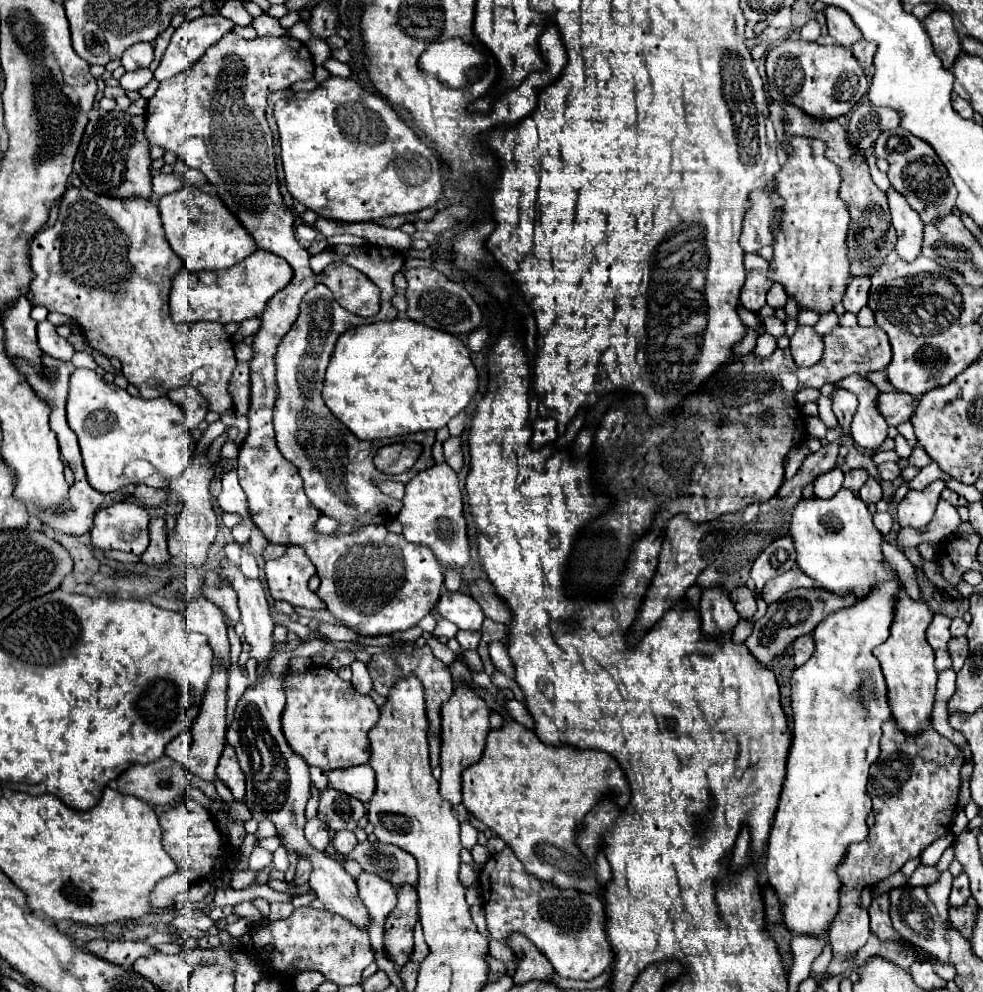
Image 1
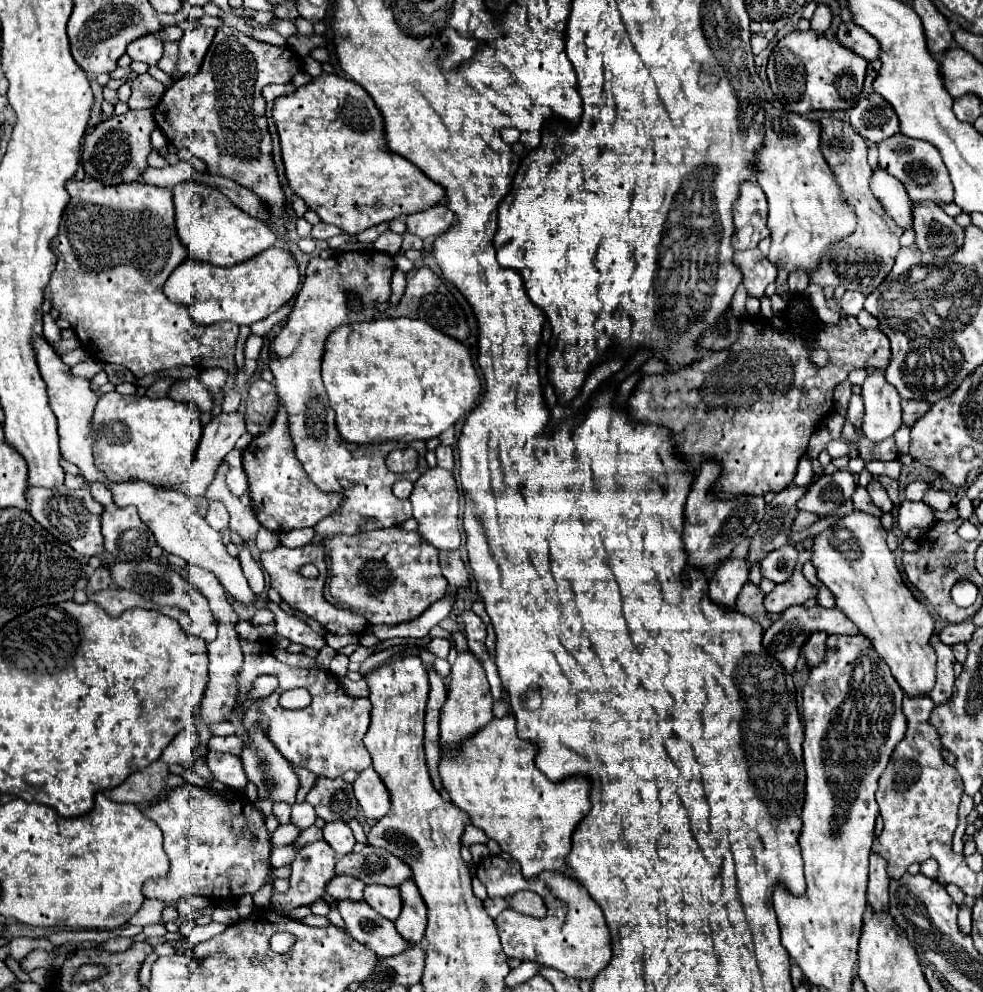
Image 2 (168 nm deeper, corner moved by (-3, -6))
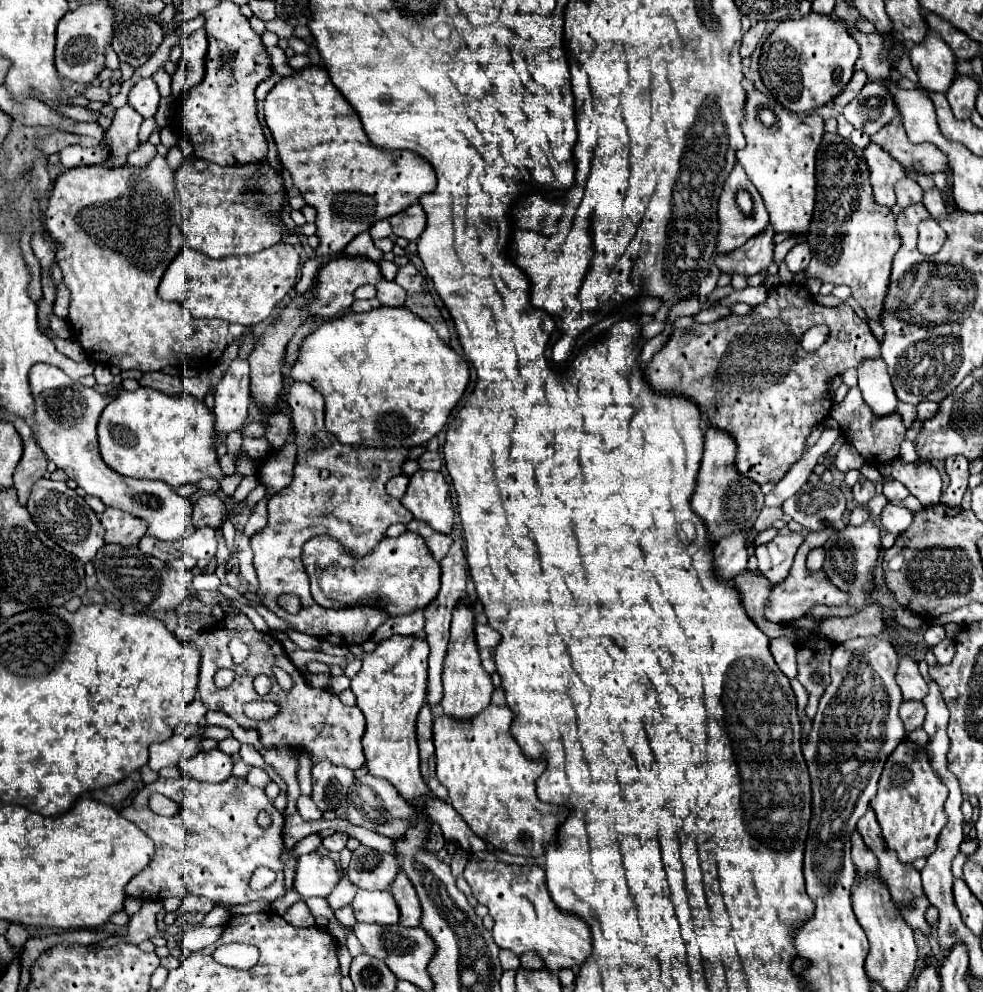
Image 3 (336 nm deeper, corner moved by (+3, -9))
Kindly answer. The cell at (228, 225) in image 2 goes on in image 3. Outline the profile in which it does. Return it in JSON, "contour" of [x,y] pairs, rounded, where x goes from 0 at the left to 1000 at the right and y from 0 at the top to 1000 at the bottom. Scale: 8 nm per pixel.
{"contour":[[[196,158],[196,160],[188,160],[186,168],[178,174],[178,186],[184,203],[184,217],[186,217],[184,231],[194,251],[200,251],[215,261],[225,261],[235,257],[257,257],[286,243],[286,229],[280,227],[276,221],[272,221],[270,215],[286,213],[290,205],[290,195],[288,195],[290,186],[288,186],[288,178],[274,166],[223,168],[209,160]]]}

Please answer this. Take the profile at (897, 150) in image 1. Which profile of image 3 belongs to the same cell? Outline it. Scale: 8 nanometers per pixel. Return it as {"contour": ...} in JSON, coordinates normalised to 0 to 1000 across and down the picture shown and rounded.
{"contour":[[[915,118],[900,126],[900,130],[896,130],[892,138],[886,138],[886,142],[896,146],[896,150],[900,150],[910,162],[915,162],[921,172],[933,172],[943,178],[963,172],[961,154],[953,150],[949,144],[929,146],[927,142],[923,142]]]}

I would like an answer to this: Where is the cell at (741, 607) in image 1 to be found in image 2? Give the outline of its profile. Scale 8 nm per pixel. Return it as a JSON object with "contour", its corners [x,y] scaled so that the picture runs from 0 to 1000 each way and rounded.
{"contour":[[[760,587],[760,589],[756,591],[756,595],[752,597],[748,611],[750,611],[750,615],[752,615],[754,619],[766,623],[766,625],[772,627],[776,633],[782,633],[786,627],[780,623],[780,617],[778,617],[778,613],[776,613],[776,605],[778,605],[778,599],[774,597],[774,593],[768,591],[768,589],[764,589],[764,587]]]}

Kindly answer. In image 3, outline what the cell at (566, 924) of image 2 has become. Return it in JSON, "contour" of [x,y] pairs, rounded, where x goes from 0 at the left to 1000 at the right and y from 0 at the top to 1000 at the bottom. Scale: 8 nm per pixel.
{"contour":[[[491,860],[489,864],[479,862],[473,874],[473,886],[481,898],[481,904],[493,912],[504,928],[502,932],[502,947],[510,957],[518,957],[526,963],[532,961],[546,961],[552,967],[554,977],[567,981],[571,977],[589,977],[601,957],[601,939],[595,928],[579,918],[569,918],[567,914],[558,912],[554,918],[546,920],[542,904],[548,894],[554,892],[554,876],[548,872],[514,872],[504,862]]]}

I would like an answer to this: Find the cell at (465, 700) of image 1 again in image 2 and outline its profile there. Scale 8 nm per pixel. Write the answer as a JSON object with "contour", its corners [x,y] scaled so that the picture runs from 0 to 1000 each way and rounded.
{"contour":[[[477,655],[467,657],[463,669],[459,671],[459,679],[457,679],[457,700],[455,700],[455,708],[449,716],[449,748],[451,750],[465,750],[471,744],[481,742],[487,734],[491,734],[493,730],[499,728],[502,720],[502,704],[499,704],[499,696],[497,696],[497,688],[493,683],[493,675],[487,669],[487,665],[483,663],[483,659],[479,659]]]}

